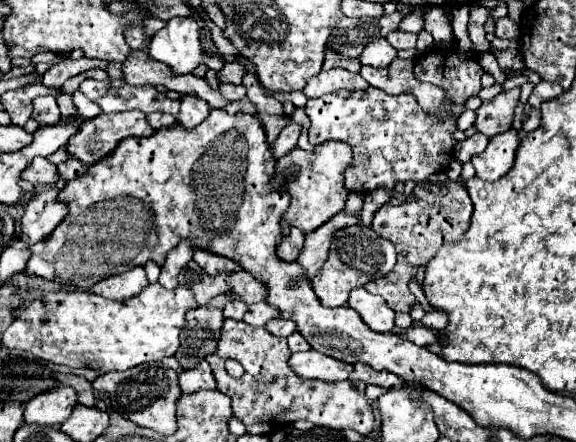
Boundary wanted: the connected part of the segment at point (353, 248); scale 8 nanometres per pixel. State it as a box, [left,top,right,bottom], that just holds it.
[311,225,395,307]

